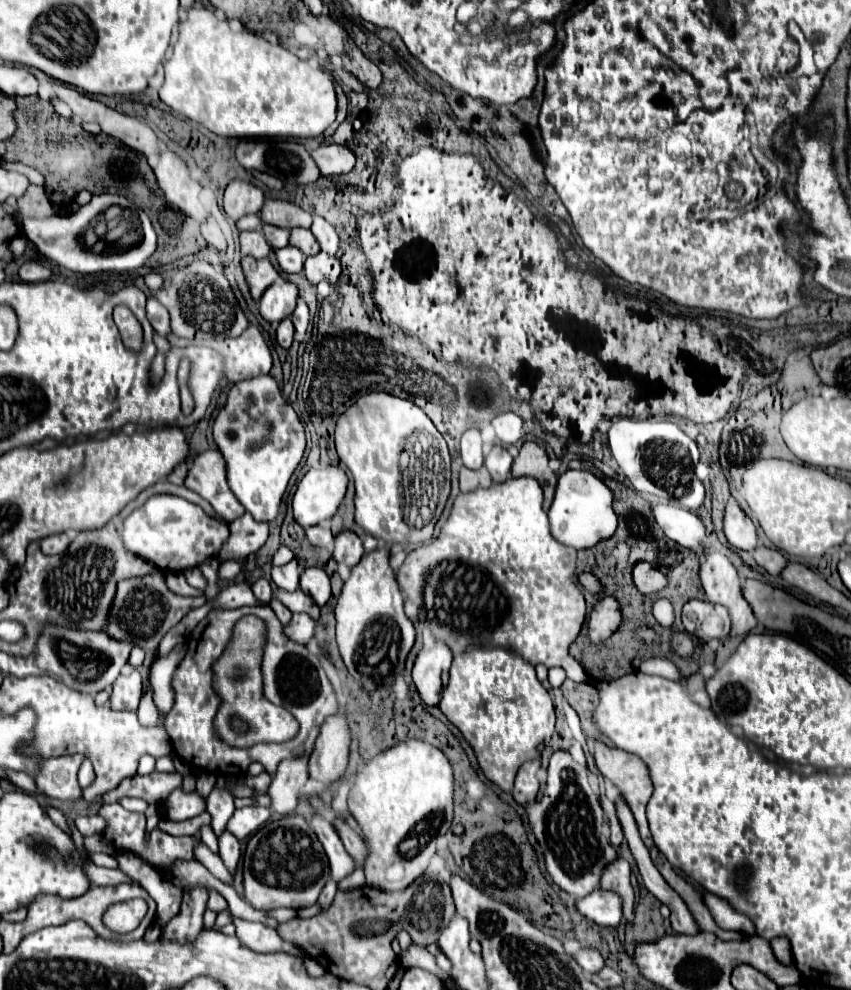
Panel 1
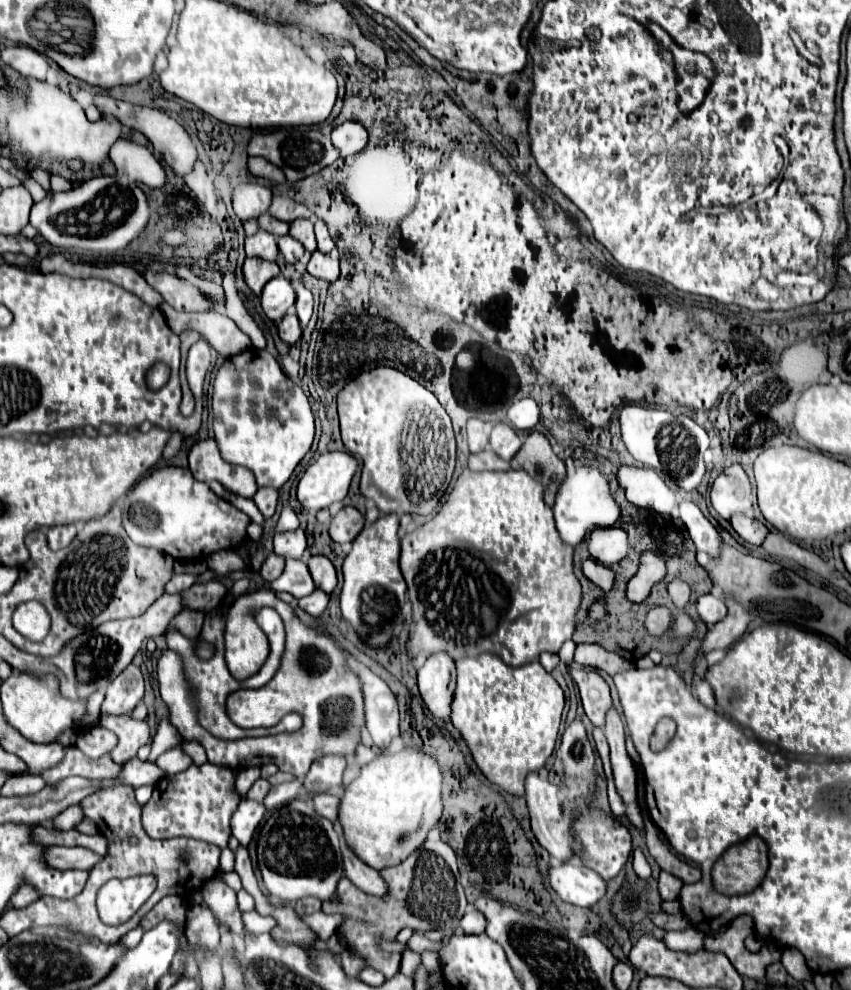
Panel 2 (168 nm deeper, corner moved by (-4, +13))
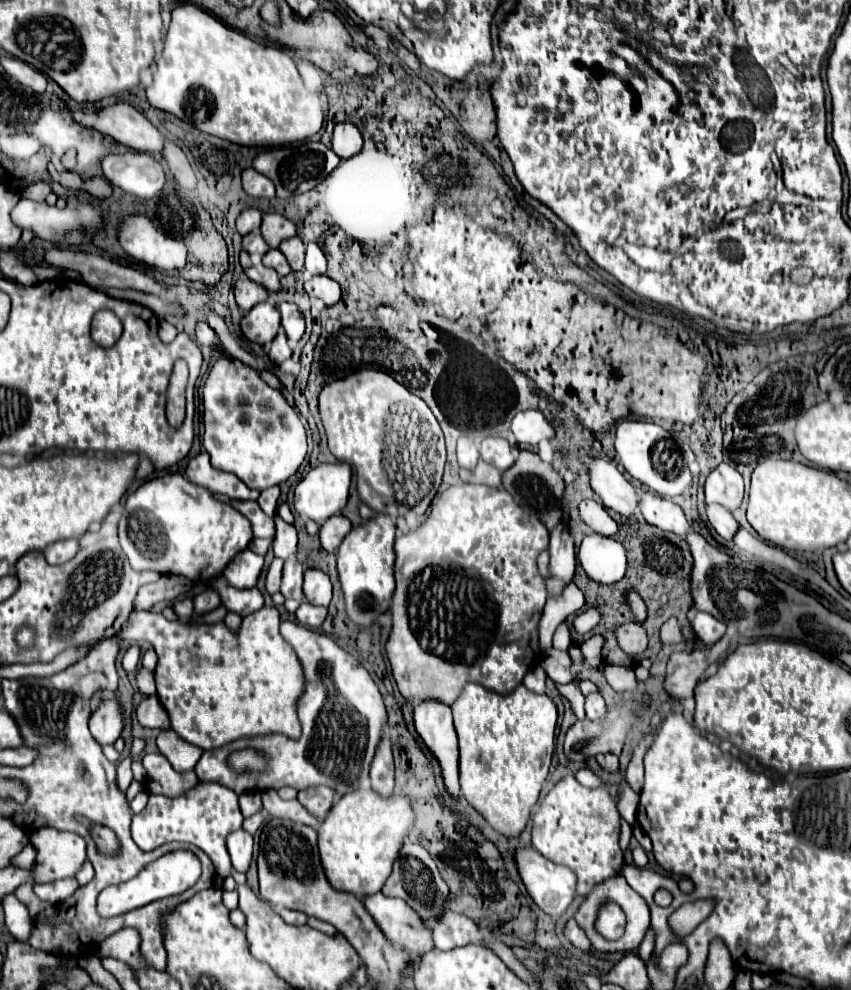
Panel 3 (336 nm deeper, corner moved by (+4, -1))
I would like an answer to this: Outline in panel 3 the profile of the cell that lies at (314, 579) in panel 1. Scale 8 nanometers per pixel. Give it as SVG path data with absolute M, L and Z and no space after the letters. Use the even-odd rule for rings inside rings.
M306 569L304 571L304 595L308 603L328 607L332 599L332 583L328 575L318 569Z

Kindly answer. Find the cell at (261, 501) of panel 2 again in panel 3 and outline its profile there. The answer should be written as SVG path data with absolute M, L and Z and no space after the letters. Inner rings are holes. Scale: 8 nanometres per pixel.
M270 487L270 489L262 491L260 497L258 497L258 505L260 505L262 511L264 511L266 515L270 515L270 517L274 517L274 513L276 513L278 495L280 495L280 489L278 489L278 487Z

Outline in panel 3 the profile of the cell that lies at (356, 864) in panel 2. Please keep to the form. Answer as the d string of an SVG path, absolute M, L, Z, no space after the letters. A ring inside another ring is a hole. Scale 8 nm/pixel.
M374 893L362 897L362 905L372 915L380 931L394 943L406 947L410 953L424 955L434 947L430 929L402 899Z

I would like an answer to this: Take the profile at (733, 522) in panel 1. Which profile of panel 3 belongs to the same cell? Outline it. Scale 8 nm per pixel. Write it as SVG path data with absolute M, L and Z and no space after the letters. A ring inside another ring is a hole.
M720 463L706 479L706 505L718 503L728 511L736 511L744 497L742 475L728 463Z

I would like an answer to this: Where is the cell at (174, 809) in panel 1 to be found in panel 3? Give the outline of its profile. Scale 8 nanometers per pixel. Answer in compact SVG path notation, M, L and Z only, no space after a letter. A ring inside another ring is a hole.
M198 783L182 797L150 794L142 813L132 817L132 839L142 851L152 851L170 841L192 843L200 847L214 863L220 877L228 877L232 863L226 851L226 835L242 827L238 795L218 783Z

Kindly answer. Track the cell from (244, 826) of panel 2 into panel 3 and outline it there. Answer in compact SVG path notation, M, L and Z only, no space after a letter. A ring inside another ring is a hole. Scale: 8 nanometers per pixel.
M232 831L226 839L226 849L232 857L232 867L236 871L246 873L252 859L252 835L248 831Z

